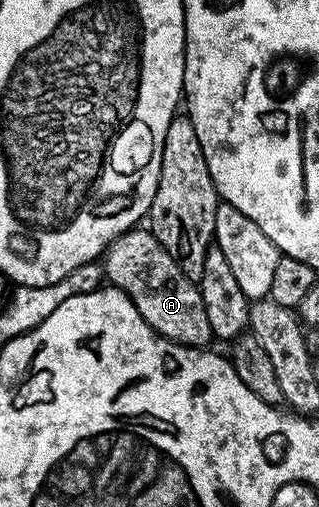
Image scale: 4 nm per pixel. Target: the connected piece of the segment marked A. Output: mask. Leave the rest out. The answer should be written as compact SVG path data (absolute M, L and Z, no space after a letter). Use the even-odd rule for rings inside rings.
M131 229L119 235L104 252L104 275L109 286L123 291L136 305L140 317L157 335L186 347L207 346L212 336L208 325L208 313L204 313L204 301L198 292L198 284L184 277L180 265L160 245L148 229Z

